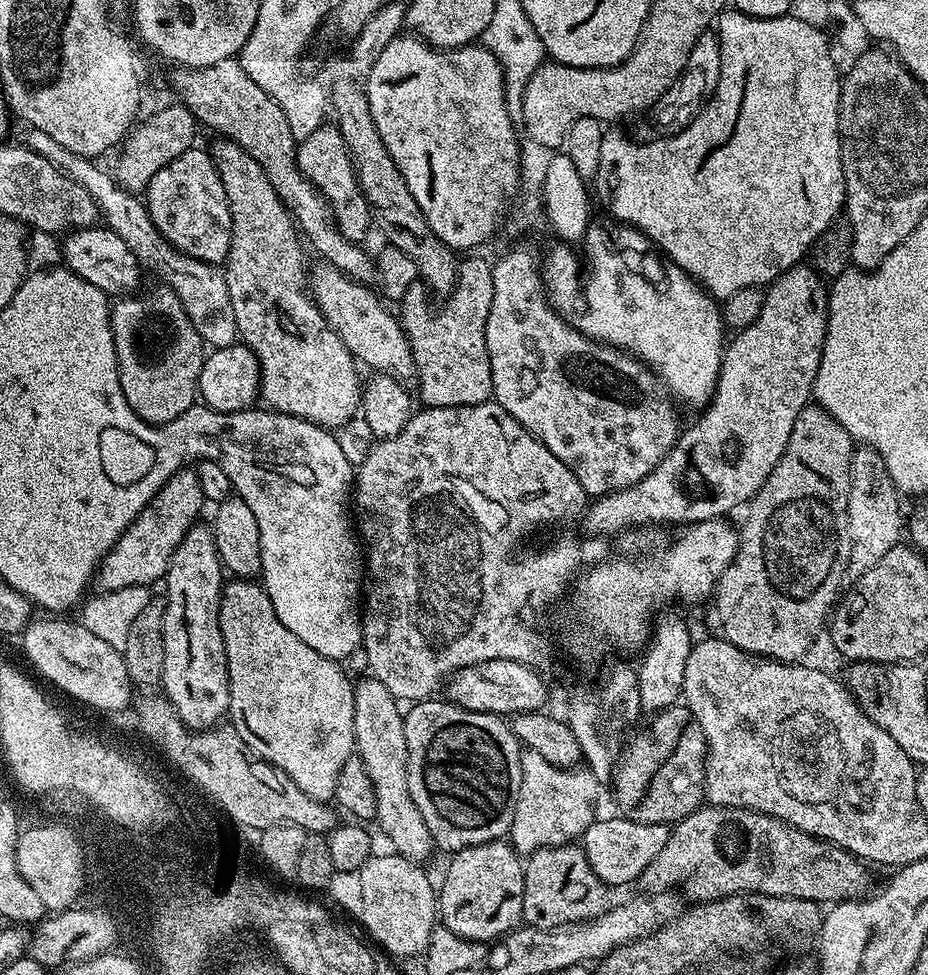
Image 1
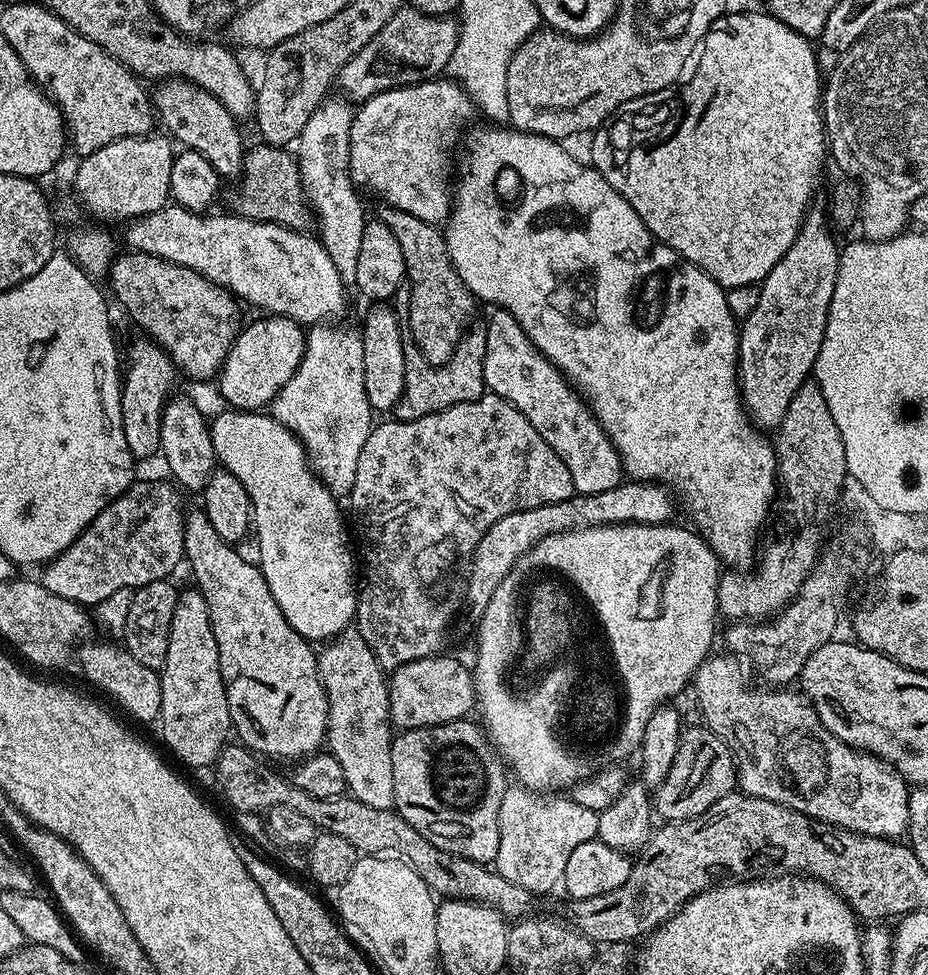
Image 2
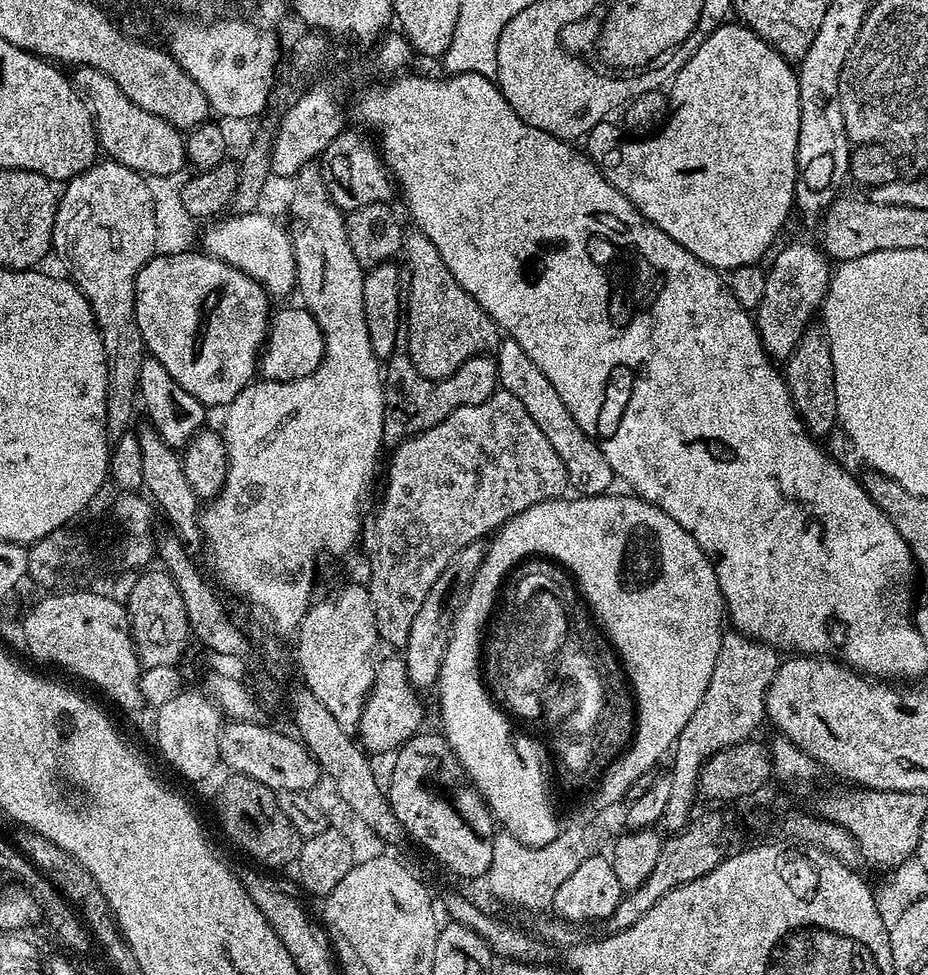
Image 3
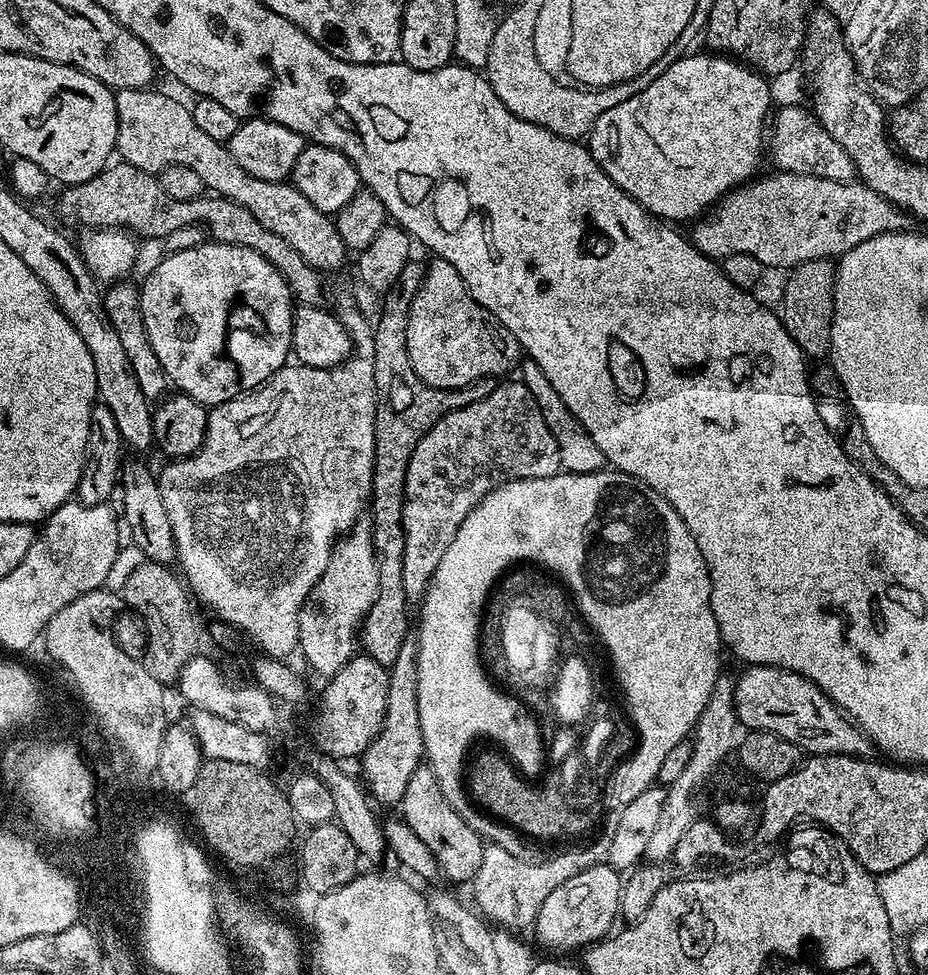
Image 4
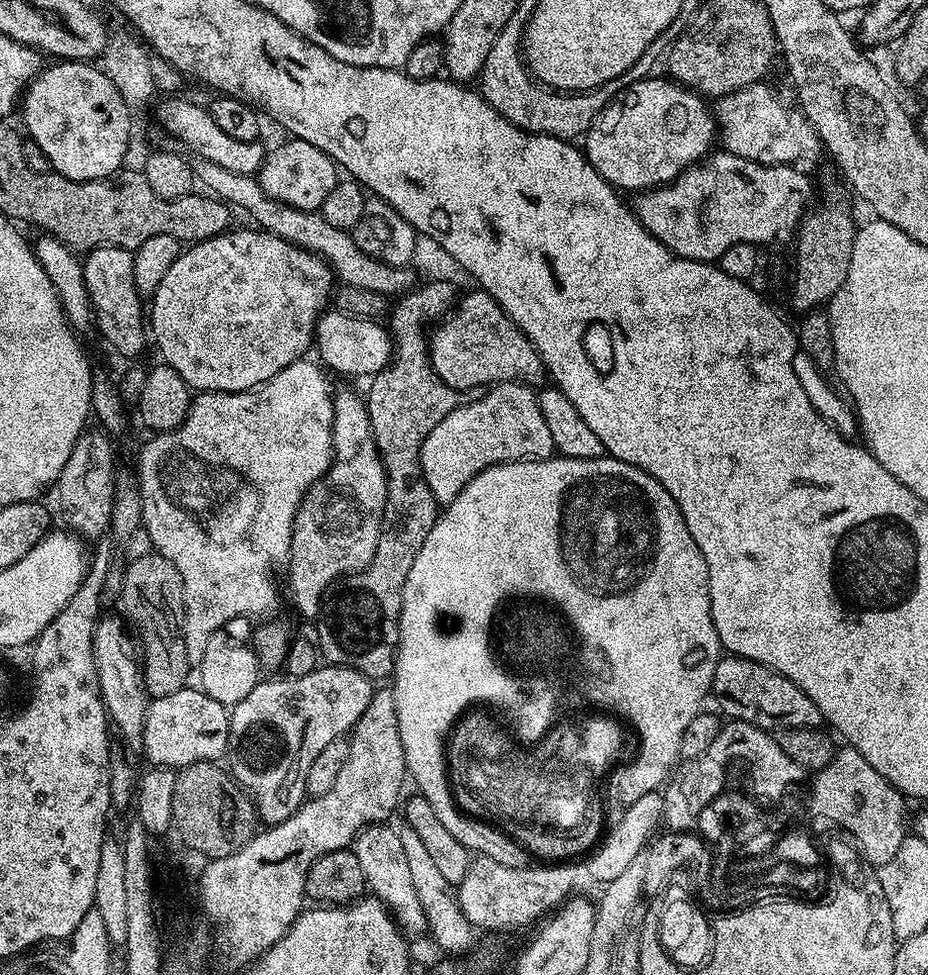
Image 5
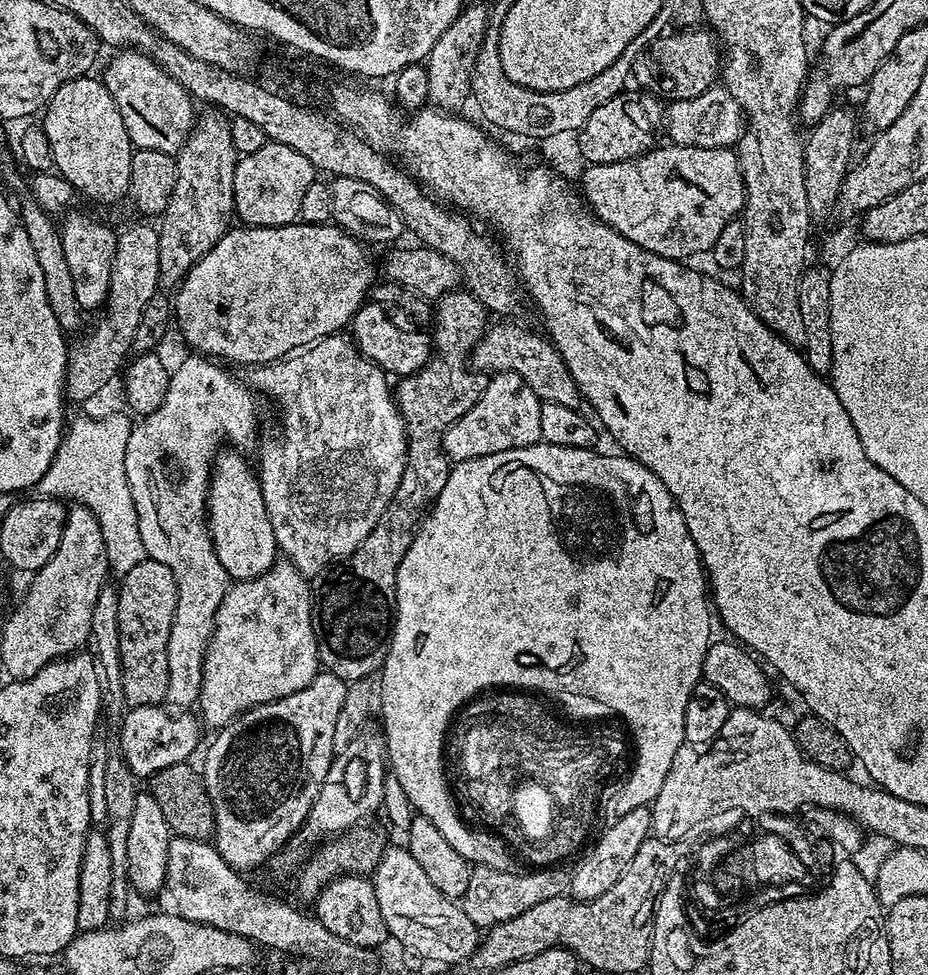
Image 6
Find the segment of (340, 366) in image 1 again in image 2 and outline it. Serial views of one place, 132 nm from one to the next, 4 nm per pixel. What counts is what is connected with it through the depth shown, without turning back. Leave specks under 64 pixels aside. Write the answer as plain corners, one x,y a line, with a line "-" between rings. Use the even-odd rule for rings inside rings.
170,79
157,83
155,88
154,108
159,123
160,120
164,123
163,131
187,151
202,154
202,158
214,166
220,177
239,177
240,170
244,167
246,144
240,141
237,117
232,116
230,110
222,106
222,102
218,102
210,93
196,88
189,80

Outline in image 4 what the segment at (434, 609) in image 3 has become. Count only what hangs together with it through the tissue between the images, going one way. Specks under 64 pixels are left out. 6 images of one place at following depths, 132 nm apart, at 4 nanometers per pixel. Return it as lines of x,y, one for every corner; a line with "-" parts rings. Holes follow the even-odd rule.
404,641
398,658
388,668
388,689
386,690
386,714
376,737
370,742
364,755
359,757
359,775
377,805
399,805
406,794
406,785
414,770
422,766
425,759
422,742
422,724
418,722
418,662
416,661
416,641

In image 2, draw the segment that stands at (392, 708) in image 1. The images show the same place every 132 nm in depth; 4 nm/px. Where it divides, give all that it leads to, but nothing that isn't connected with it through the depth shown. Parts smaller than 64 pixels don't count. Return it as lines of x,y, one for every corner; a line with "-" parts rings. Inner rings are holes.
345,630
319,649
320,678
328,695
327,751
342,766
344,787
358,802
386,810
394,805
394,766
390,762
394,725
388,709
388,680
370,646
355,630

